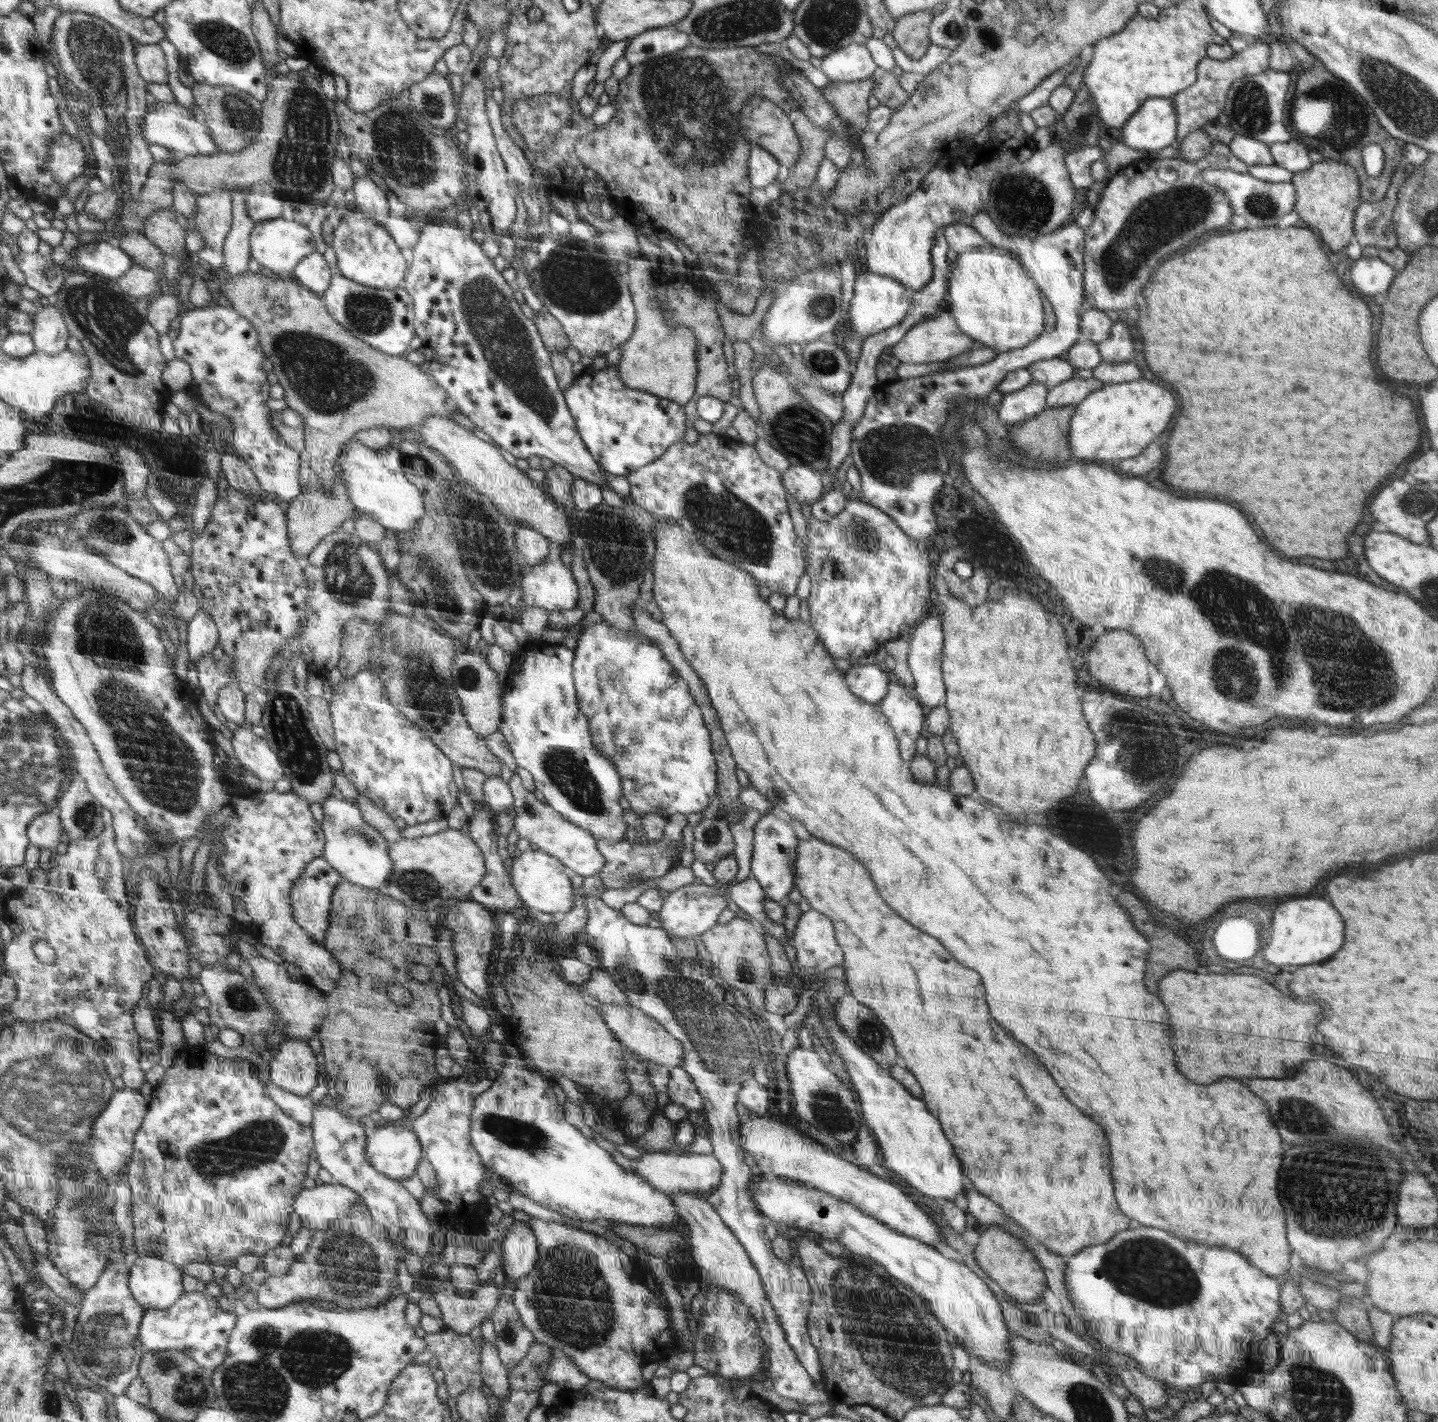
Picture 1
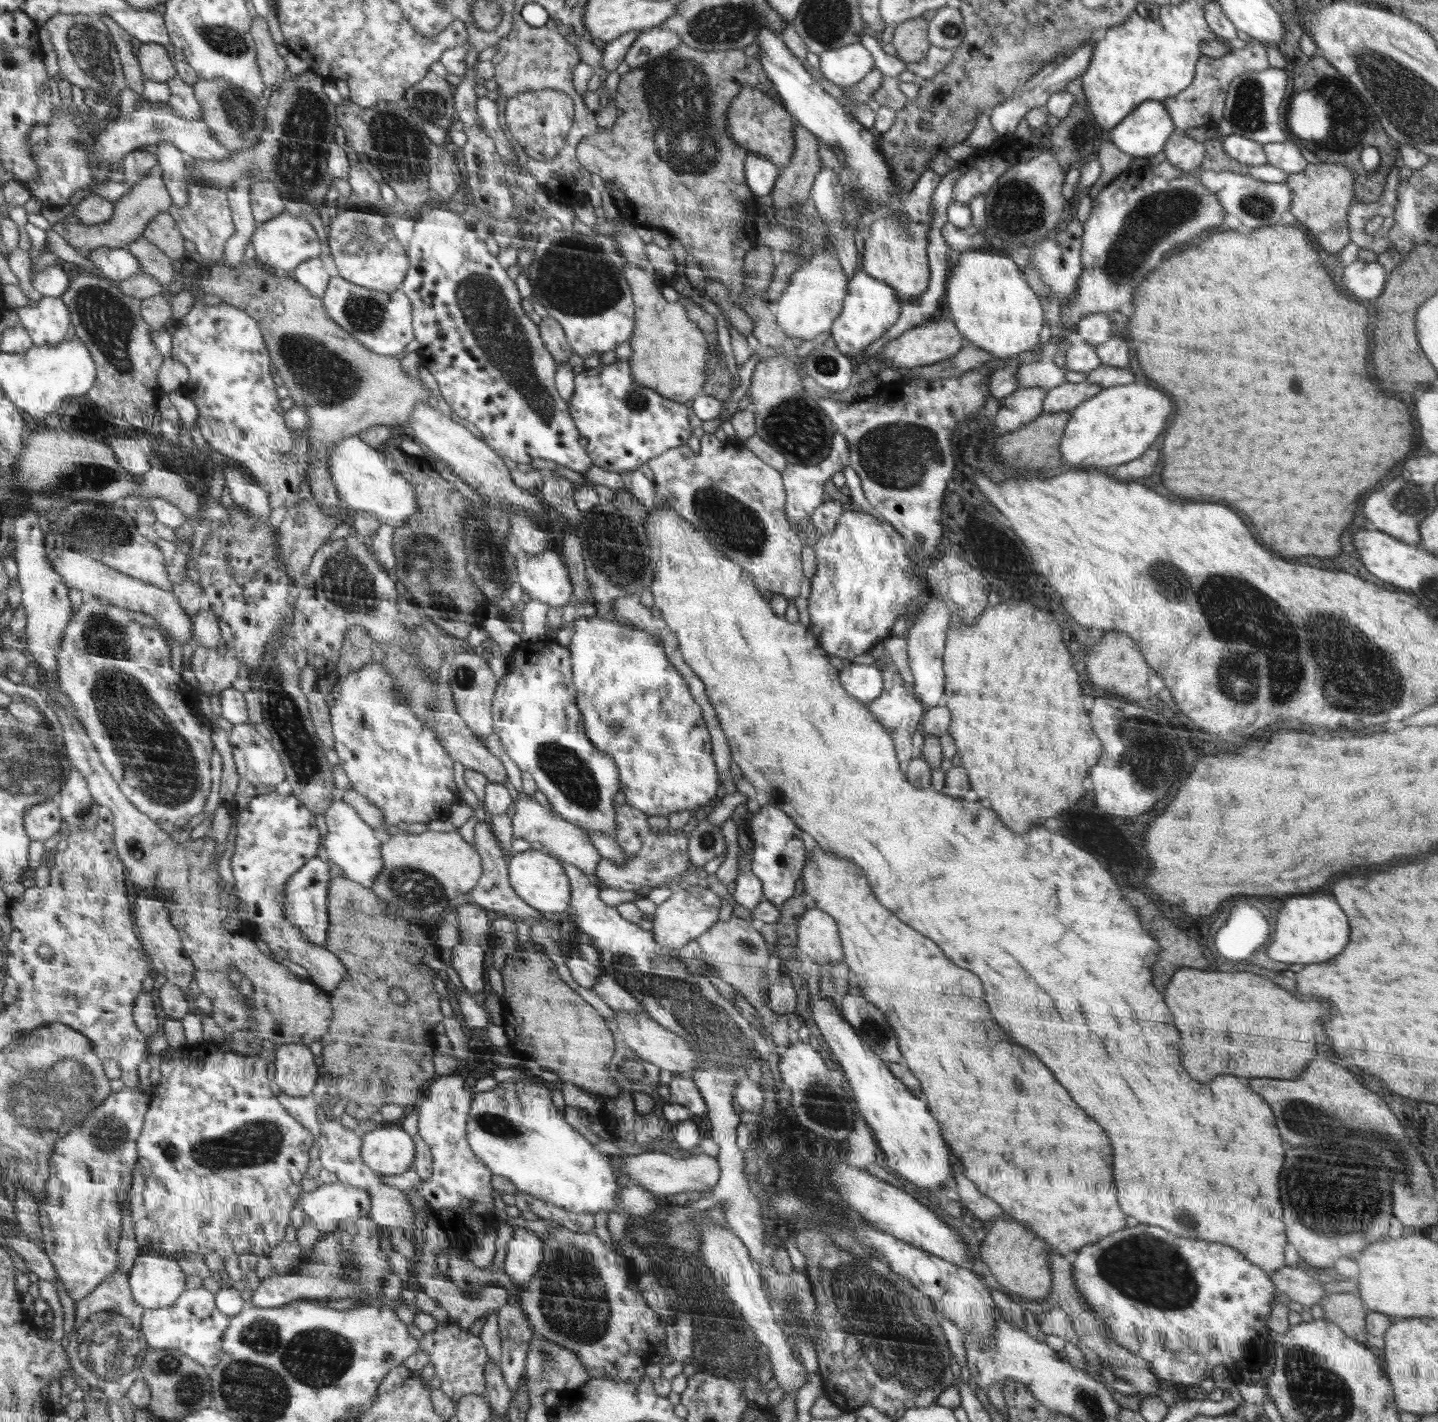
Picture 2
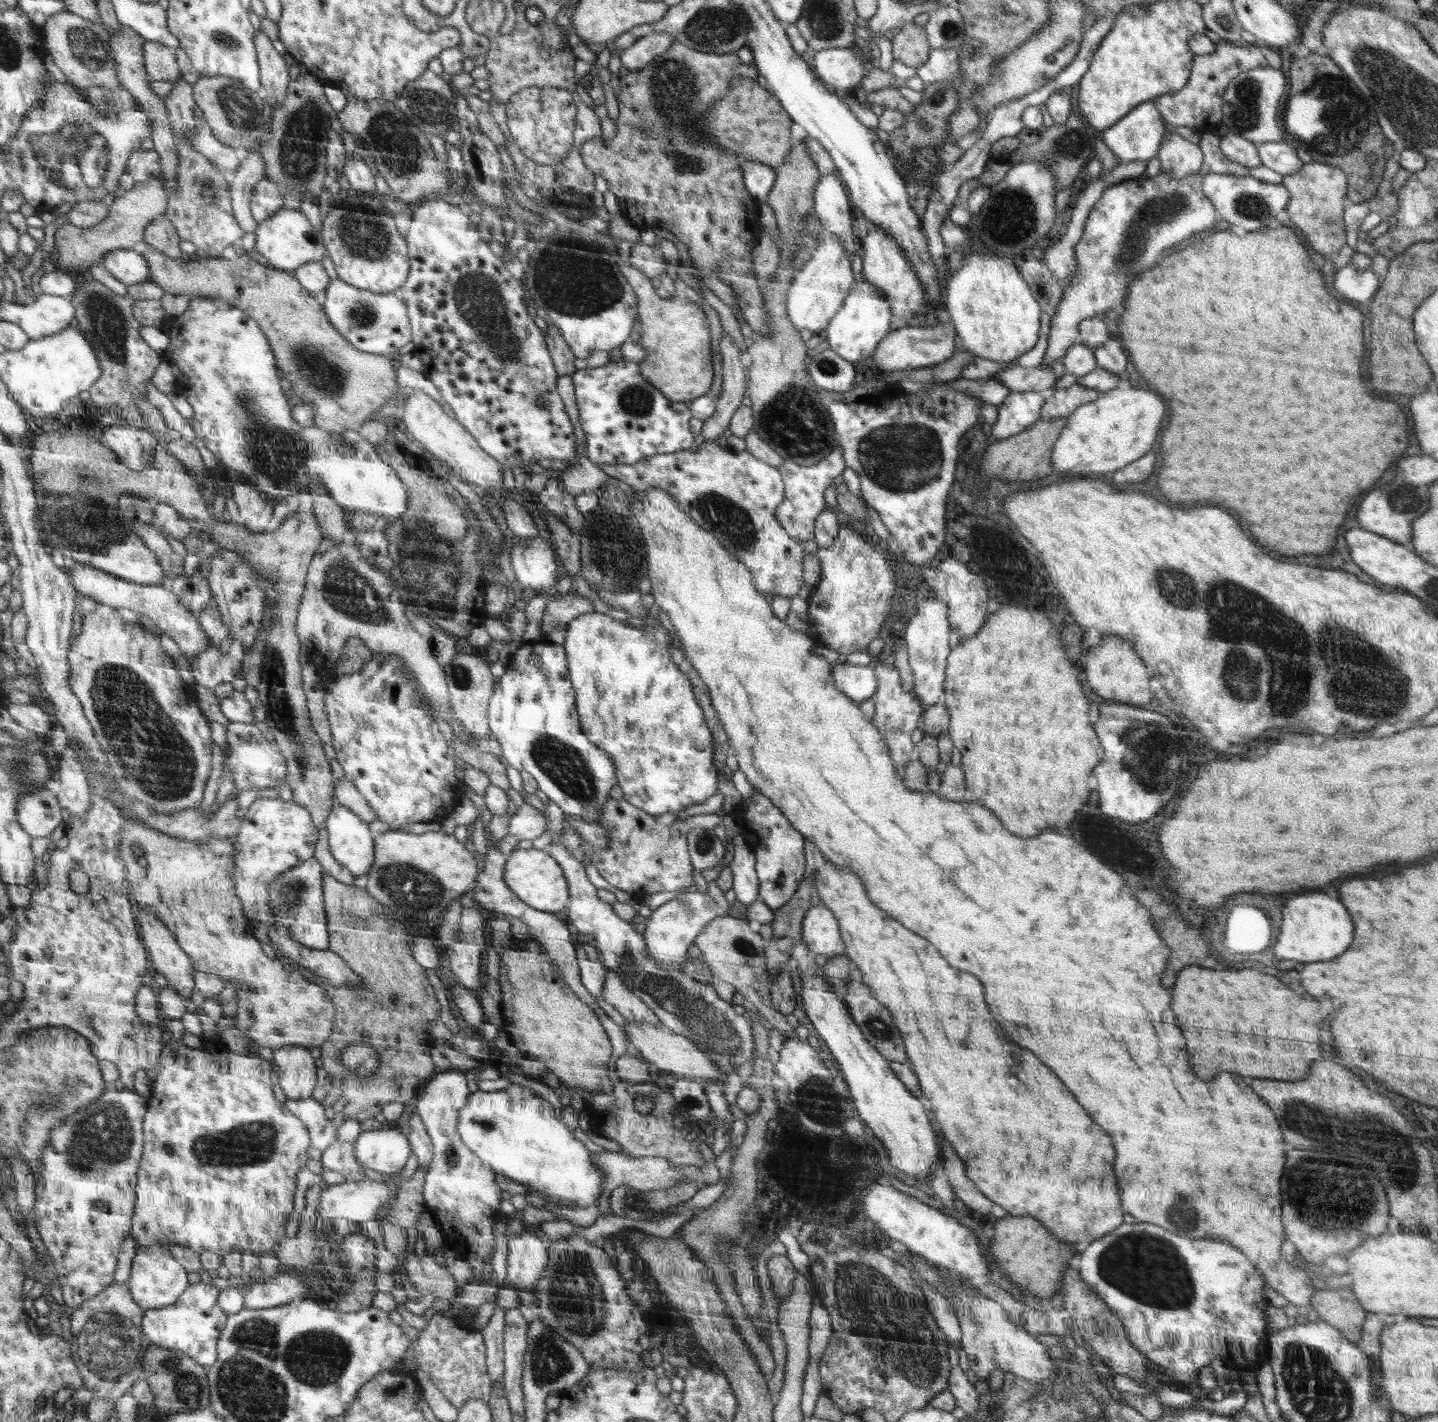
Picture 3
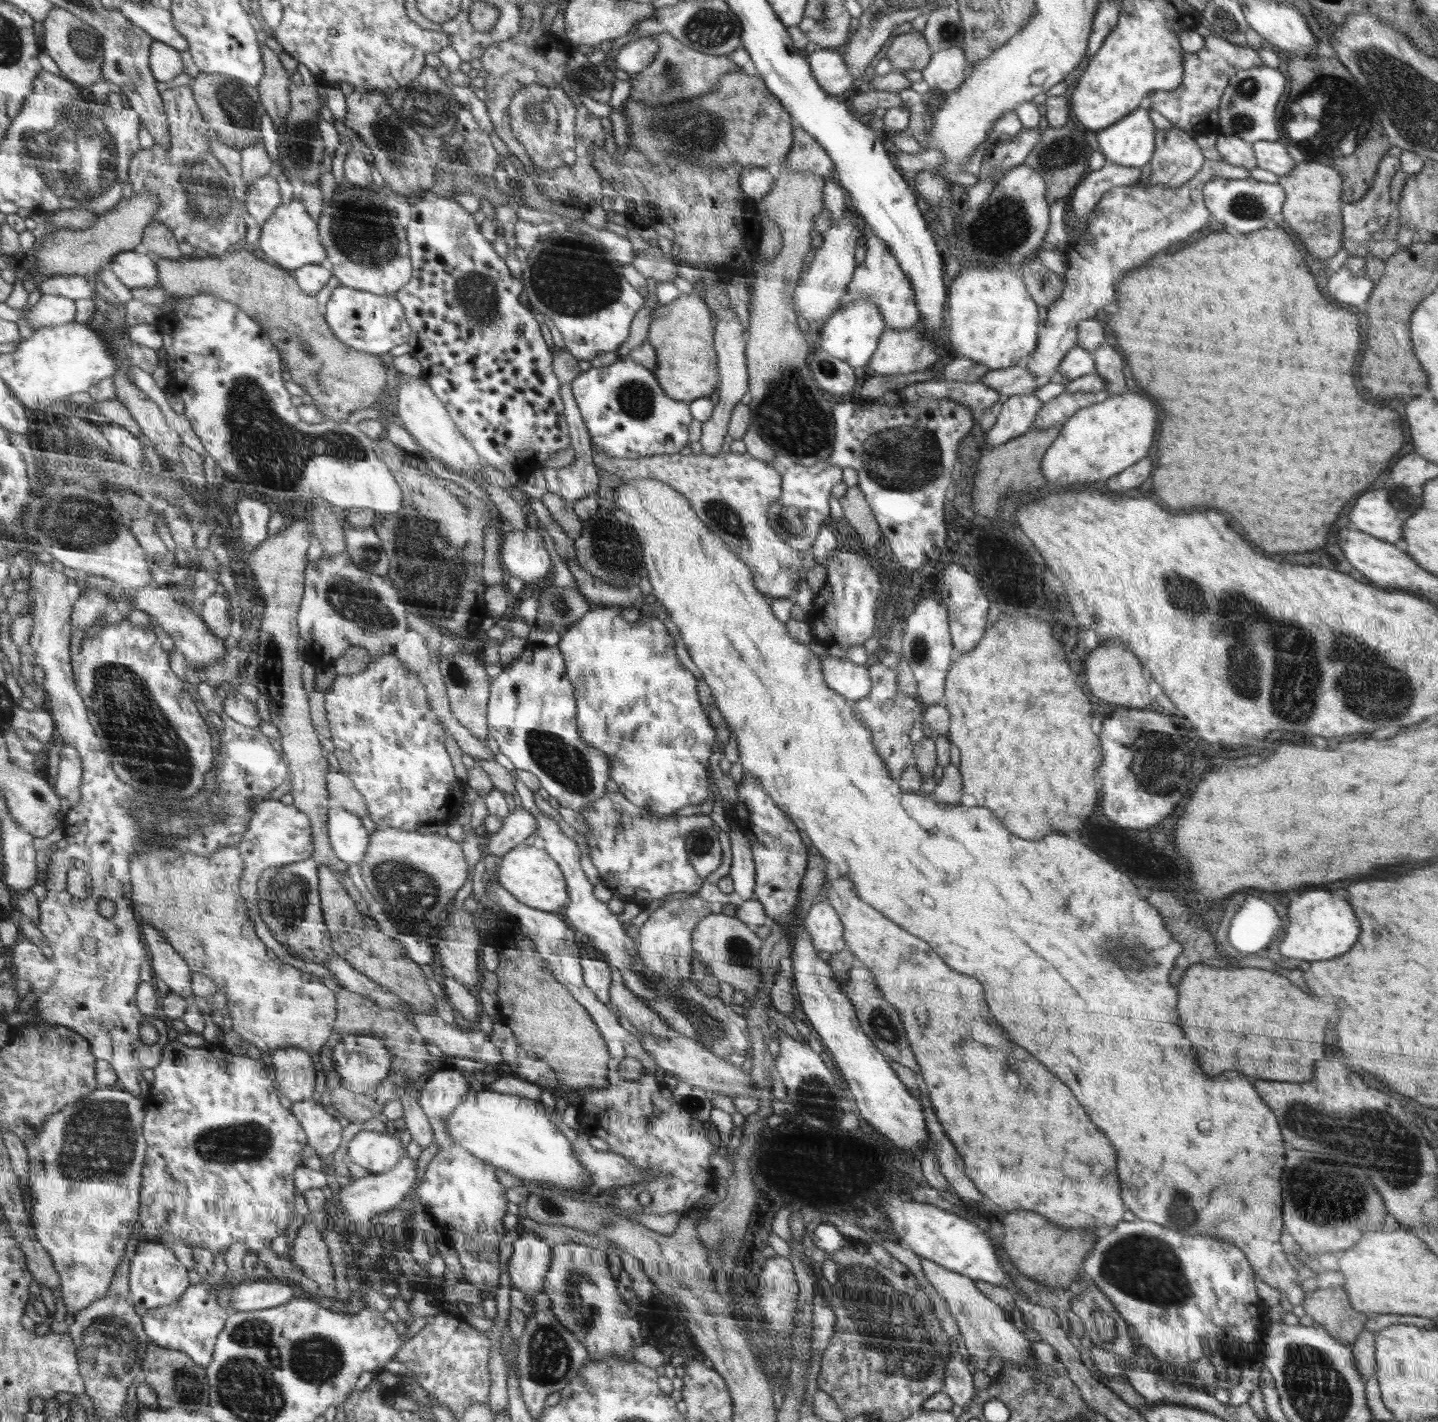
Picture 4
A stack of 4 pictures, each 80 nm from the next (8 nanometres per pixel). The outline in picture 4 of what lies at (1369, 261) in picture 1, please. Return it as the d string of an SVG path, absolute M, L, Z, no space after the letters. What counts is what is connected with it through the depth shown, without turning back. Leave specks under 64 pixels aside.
M1342 267L1337 272L1331 272L1330 280L1326 282L1326 292L1330 298L1364 308L1370 293L1374 290L1375 284L1368 275L1356 276L1346 267Z

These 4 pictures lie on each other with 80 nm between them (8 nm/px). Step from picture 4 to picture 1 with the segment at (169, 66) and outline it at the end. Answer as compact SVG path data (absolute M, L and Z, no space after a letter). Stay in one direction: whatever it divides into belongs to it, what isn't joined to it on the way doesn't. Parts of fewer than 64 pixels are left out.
M161 43L137 45L136 64L138 64L142 78L149 84L169 84L171 82L167 56Z

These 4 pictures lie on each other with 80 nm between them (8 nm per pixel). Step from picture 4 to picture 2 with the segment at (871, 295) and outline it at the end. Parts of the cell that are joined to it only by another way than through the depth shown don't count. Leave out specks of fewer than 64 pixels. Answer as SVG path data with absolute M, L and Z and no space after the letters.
M932 169L926 170L917 180L910 192L910 198L901 202L897 214L889 214L872 223L869 233L864 237L862 268L870 276L880 282L886 282L897 289L901 304L904 306L911 300L928 290L931 269L928 259L928 230L933 216L933 198L937 192L937 184L944 176Z

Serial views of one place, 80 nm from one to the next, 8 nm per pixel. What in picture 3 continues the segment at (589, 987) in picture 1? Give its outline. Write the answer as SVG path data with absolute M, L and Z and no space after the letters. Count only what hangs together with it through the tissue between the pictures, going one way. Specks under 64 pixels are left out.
M607 971L606 980L602 989L604 1000L611 1004L626 1019L626 1022L636 1021L652 1025L660 1025L654 1012L630 990L618 973Z

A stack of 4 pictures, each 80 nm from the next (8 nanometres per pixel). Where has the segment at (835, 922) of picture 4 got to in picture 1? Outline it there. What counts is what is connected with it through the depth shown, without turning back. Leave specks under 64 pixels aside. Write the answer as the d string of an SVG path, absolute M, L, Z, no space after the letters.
M812 908L800 915L793 934L792 945L797 956L796 966L804 969L806 979L814 974L824 977L824 974L827 974L833 966L842 965L842 949L834 938L835 930L832 926L833 921L829 917Z

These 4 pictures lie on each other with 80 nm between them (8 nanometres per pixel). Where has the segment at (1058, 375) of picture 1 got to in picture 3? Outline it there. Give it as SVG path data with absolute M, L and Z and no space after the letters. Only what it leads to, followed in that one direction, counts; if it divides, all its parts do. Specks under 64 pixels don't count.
M1040 364L1031 368L1008 365L997 372L995 378L1009 388L1012 393L1034 390L1048 394L1058 380L1048 364Z

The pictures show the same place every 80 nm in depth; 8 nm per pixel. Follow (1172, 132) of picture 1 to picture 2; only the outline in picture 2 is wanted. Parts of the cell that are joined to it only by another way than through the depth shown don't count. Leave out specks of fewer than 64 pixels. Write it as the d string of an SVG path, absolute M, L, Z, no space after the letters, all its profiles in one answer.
M1151 99L1139 104L1117 127L1110 129L1110 140L1126 154L1150 159L1163 150L1175 131L1165 105Z

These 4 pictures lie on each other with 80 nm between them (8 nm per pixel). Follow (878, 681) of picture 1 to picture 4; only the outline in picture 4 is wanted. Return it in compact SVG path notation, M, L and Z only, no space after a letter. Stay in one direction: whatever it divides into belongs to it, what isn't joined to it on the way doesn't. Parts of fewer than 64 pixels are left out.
M820 654L822 672L830 689L842 694L850 703L870 692L872 681L868 667L847 657Z

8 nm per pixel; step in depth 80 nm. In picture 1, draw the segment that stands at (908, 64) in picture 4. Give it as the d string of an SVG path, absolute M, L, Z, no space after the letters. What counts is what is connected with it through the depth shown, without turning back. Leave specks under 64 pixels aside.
M928 8L901 16L896 20L894 30L891 32L898 48L904 55L914 60L924 57L926 51L933 45L929 37L929 26L934 16L930 11Z

